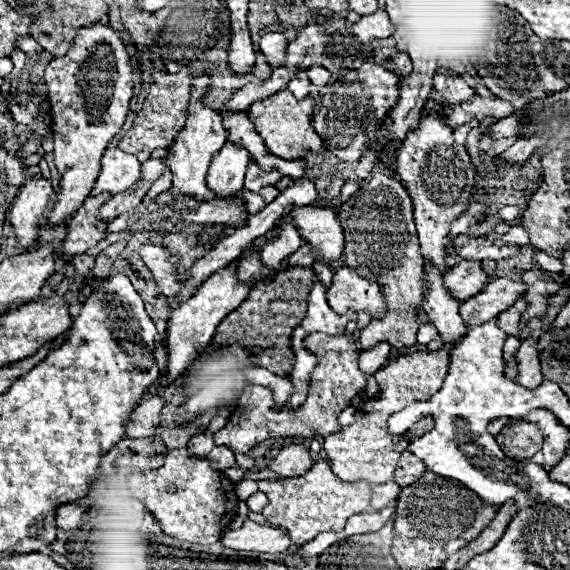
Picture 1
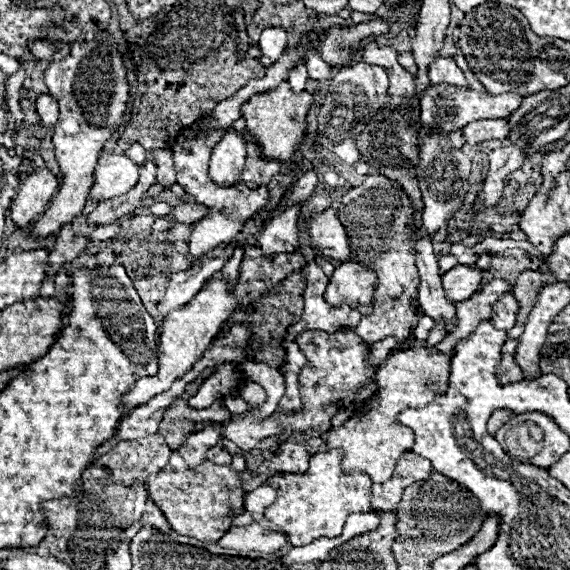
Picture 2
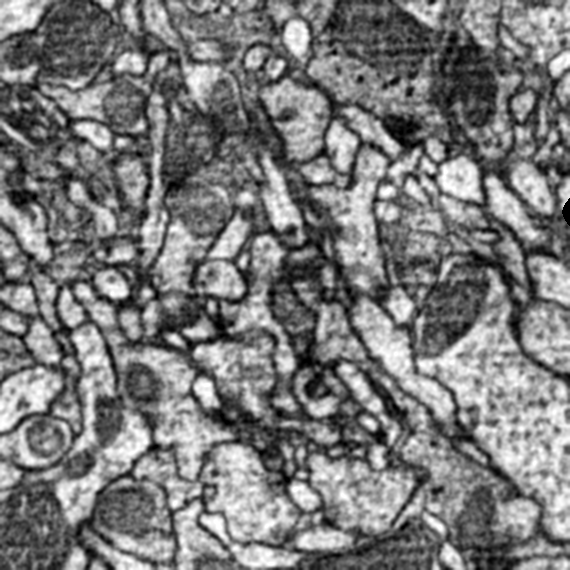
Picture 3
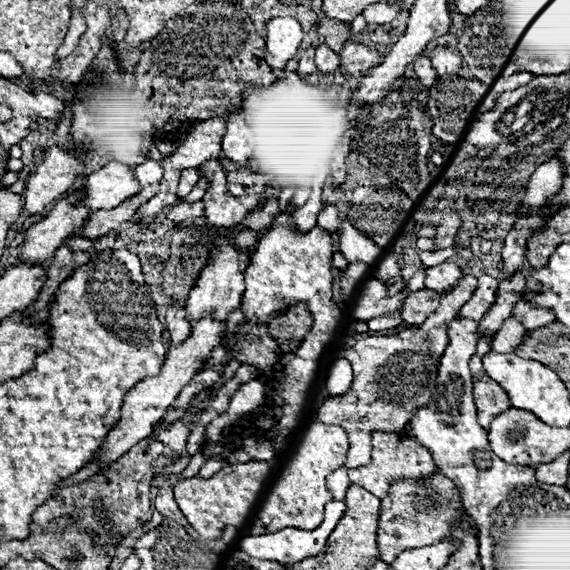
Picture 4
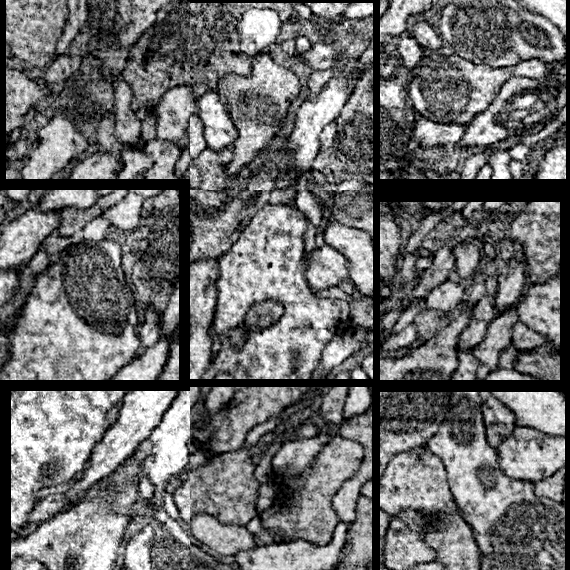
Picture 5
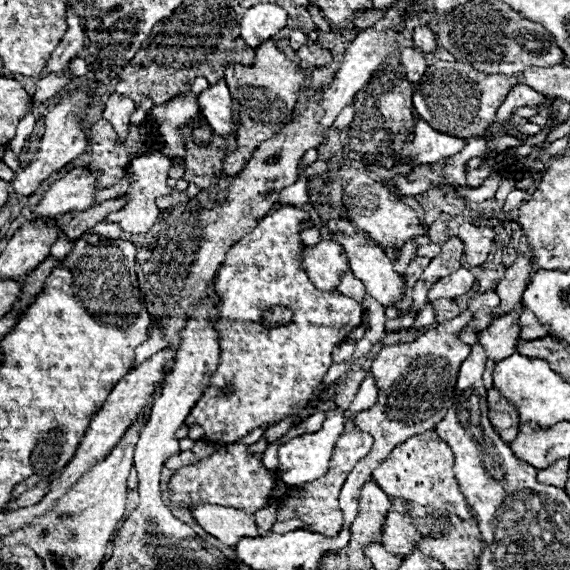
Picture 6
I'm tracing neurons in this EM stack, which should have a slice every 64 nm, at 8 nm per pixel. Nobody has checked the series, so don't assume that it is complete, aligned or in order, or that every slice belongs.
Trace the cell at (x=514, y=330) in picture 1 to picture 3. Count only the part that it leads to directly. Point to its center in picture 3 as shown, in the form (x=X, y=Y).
(x=70, y=314)

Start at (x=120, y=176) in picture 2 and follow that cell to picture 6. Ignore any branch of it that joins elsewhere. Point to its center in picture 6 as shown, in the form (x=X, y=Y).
(x=76, y=192)

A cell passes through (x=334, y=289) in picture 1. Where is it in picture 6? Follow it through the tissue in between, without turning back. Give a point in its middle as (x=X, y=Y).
(x=325, y=262)

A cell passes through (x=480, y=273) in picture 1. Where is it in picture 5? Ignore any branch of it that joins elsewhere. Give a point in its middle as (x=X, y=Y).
(x=446, y=299)

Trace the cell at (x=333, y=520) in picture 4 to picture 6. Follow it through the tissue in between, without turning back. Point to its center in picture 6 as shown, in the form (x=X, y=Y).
(x=296, y=556)

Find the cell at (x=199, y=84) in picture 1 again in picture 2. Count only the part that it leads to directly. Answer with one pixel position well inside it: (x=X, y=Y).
(x=229, y=208)

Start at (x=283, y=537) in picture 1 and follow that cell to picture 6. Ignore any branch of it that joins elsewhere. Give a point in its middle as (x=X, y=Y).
(x=227, y=525)

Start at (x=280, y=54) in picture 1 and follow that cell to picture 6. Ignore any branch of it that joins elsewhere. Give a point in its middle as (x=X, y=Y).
(x=262, y=22)

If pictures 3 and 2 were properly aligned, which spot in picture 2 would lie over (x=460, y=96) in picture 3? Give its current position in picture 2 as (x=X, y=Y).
(x=109, y=96)

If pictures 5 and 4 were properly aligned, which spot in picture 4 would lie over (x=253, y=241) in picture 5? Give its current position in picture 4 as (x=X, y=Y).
(x=273, y=249)

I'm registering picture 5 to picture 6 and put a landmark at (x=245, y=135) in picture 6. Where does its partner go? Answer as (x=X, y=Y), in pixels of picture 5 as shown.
(x=237, y=138)

